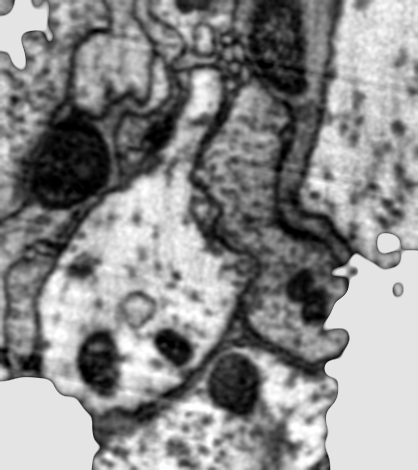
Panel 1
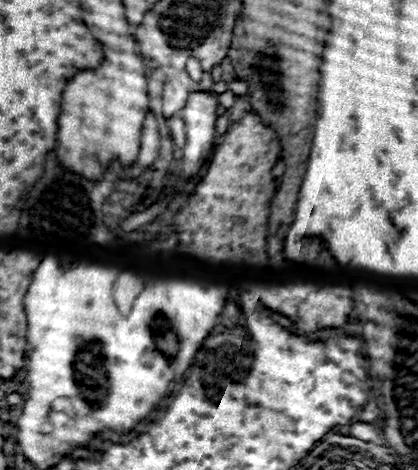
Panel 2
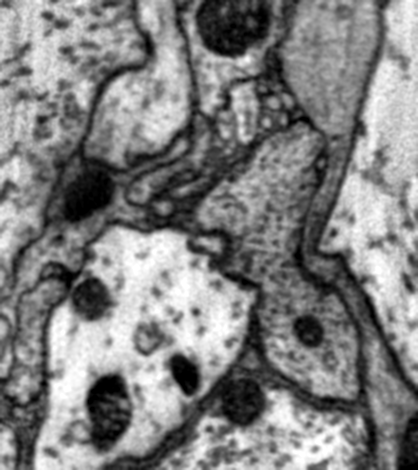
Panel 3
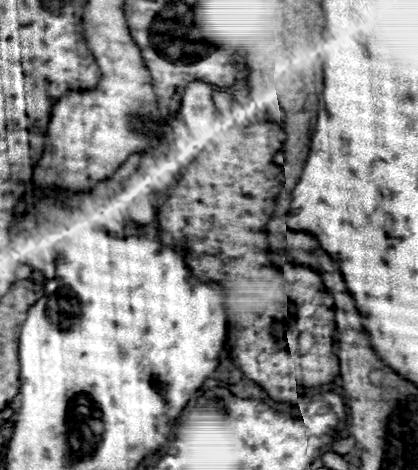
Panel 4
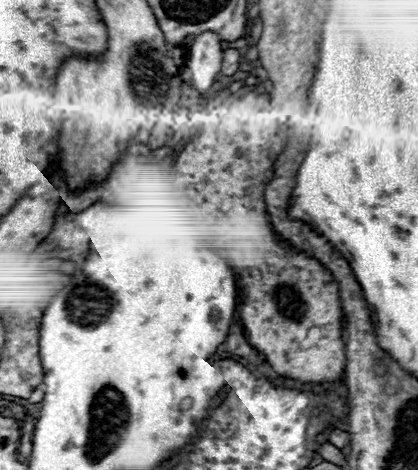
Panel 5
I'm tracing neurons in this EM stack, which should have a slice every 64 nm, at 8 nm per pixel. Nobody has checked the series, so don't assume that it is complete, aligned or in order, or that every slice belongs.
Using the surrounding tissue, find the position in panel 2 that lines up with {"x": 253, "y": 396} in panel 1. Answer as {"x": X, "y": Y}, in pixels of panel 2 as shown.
{"x": 254, "y": 367}

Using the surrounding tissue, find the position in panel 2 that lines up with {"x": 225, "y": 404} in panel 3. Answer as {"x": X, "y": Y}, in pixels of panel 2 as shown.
{"x": 204, "y": 381}

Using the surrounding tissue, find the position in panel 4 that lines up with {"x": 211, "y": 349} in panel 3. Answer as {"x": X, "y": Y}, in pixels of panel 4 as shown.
{"x": 186, "y": 359}

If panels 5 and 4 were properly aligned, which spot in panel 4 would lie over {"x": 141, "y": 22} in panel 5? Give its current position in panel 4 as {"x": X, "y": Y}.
{"x": 133, "y": 62}

